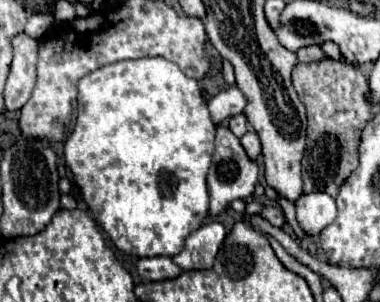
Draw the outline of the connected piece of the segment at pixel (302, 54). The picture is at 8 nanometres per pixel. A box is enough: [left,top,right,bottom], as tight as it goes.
[296,46,328,62]

